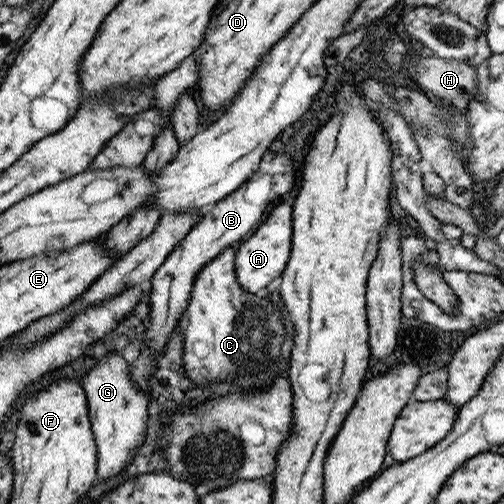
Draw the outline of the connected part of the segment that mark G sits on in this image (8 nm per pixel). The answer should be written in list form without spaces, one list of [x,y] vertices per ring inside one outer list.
[[[112,352],[112,356],[107,354],[101,358],[81,383],[87,396],[90,422],[98,451],[97,480],[109,480],[117,476],[120,470],[134,461],[146,440],[149,397],[131,380],[129,366],[122,353]]]

